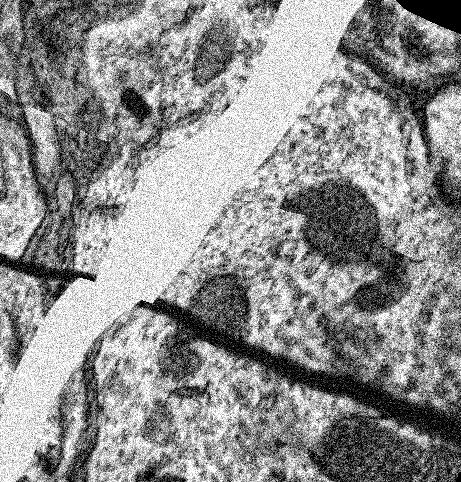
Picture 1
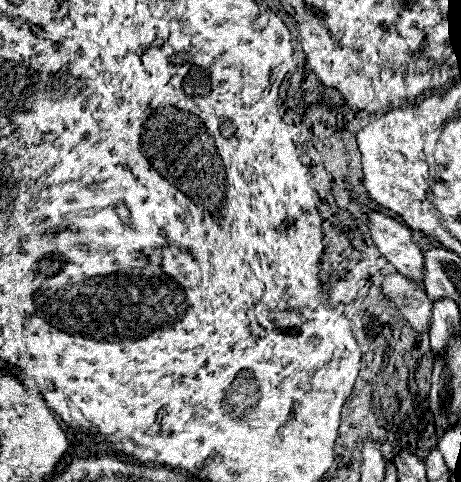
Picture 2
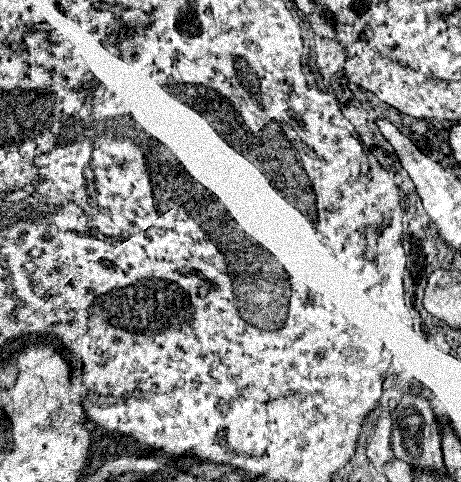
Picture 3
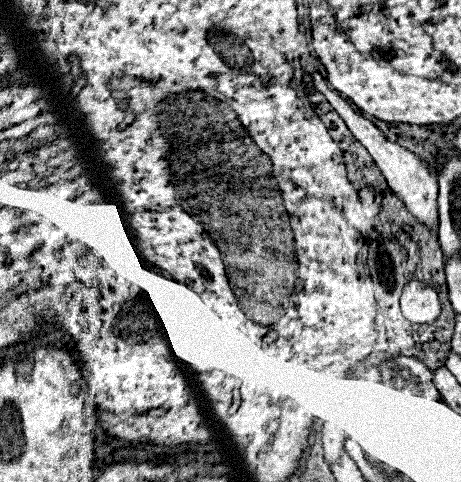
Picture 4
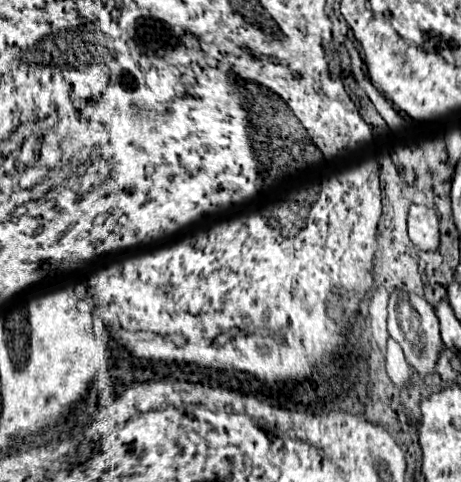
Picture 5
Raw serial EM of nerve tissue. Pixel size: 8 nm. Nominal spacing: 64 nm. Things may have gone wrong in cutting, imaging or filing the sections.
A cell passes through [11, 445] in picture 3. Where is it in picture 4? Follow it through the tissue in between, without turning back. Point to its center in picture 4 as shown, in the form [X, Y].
[39, 457]

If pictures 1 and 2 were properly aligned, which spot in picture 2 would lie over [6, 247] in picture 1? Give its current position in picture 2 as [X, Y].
[379, 144]

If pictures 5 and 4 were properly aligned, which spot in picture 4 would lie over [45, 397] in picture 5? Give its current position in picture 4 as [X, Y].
[34, 470]

